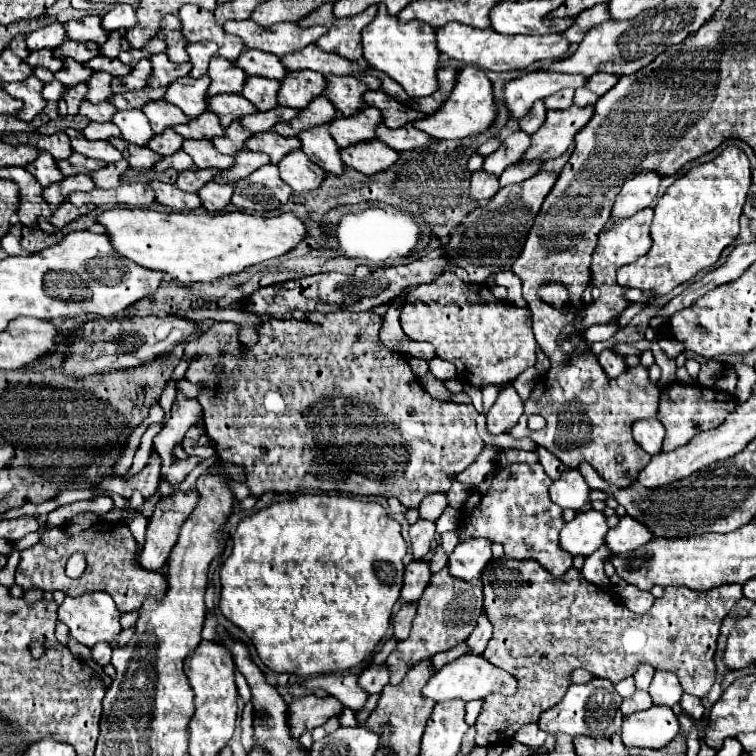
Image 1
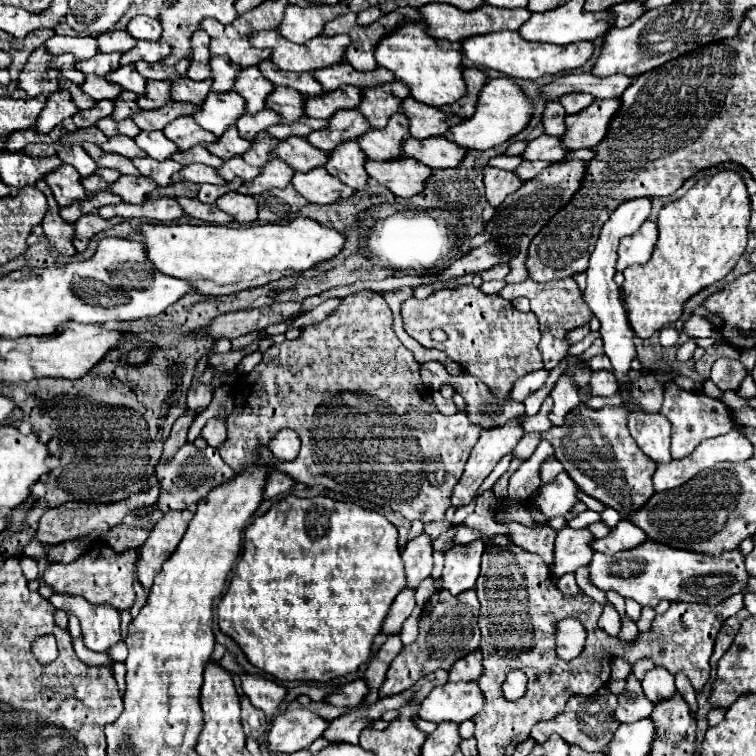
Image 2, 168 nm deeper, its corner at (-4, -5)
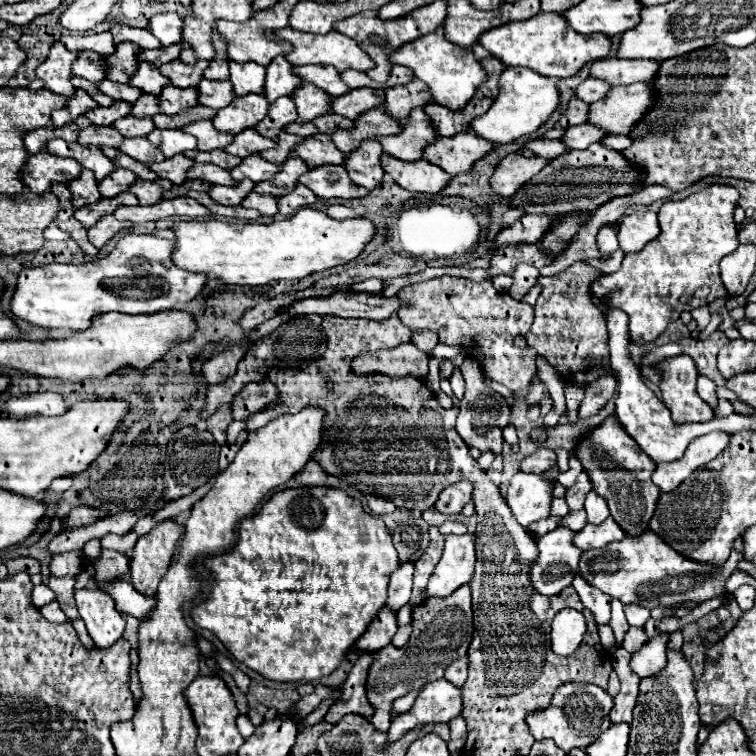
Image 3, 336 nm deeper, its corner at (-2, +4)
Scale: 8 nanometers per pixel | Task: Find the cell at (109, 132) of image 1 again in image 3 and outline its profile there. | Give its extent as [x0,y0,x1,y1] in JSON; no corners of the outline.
[120,137,166,165]

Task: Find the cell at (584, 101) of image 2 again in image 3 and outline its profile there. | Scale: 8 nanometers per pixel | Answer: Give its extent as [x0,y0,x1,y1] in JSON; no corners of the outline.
[576,77,610,103]

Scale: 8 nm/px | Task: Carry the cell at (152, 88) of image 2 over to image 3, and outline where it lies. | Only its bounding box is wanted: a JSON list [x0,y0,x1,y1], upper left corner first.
[160,85,198,115]

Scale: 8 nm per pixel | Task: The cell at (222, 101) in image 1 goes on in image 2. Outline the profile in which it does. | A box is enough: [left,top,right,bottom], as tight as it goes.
[236,108,278,140]

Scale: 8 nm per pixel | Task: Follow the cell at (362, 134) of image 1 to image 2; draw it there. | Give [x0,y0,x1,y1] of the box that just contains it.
[356,112,410,160]

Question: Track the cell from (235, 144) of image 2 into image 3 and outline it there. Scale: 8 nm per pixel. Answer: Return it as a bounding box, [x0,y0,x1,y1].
[224,129,276,159]

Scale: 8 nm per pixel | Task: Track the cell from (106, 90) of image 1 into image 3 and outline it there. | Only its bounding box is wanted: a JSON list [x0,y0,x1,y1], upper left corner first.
[132,93,162,119]

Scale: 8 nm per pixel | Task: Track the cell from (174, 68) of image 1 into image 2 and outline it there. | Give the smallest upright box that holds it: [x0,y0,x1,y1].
[170,76,210,104]

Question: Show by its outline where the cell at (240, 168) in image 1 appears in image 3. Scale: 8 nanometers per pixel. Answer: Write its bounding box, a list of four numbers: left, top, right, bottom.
[254,157,310,197]

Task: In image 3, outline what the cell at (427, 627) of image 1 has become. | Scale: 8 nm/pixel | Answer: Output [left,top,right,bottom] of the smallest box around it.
[366,585,472,733]

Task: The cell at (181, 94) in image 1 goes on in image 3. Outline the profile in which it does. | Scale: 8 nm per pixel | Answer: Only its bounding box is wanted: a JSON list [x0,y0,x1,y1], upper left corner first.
[214,95,268,135]

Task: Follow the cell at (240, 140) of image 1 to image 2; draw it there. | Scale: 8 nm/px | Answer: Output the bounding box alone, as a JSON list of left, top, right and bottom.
[242,132,278,168]

